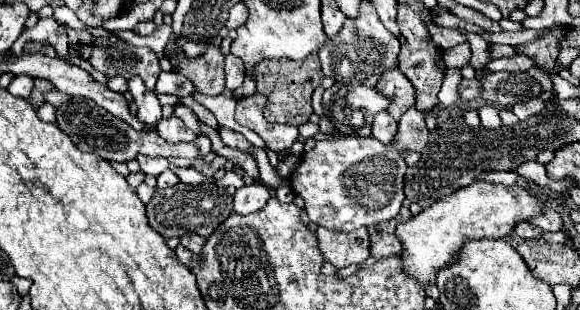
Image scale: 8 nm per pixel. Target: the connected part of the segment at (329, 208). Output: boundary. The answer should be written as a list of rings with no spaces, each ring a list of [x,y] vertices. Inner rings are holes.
[[[411,106],[397,124],[399,128],[393,146],[381,146],[381,142],[369,136],[345,136],[321,140],[301,156],[299,166],[289,176],[289,184],[293,194],[303,198],[309,222],[337,232],[353,232],[361,226],[389,222],[399,214],[405,199],[407,169],[401,154],[409,150],[421,152],[429,142],[429,130],[425,126],[425,112],[415,106]]]

